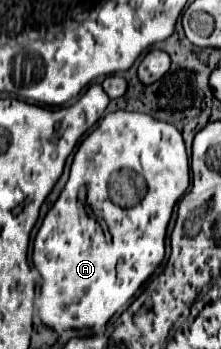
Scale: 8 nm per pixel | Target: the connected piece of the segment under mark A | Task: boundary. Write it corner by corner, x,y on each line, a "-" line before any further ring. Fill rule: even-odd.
111,112
107,114
95,130
83,138
79,144
73,164
71,164
71,176
59,194
59,200
53,204
53,208
47,212
47,216
41,222
41,228
37,230
35,242
33,242
33,270
41,278
41,290
37,298
37,312
43,326
51,330
71,332
71,330
101,330
107,326
111,316
125,306
137,290
149,280
149,276
161,266
165,258
165,236
167,236
167,224
171,220
173,208
177,200
185,194
187,186
191,183
191,172
187,152
183,138
175,126
169,122
155,120
149,114
141,112
-
131,168
137,174
141,174
147,180
147,196
133,208
119,208
109,200
107,194
107,182
111,172
-
79,186
89,186
87,190
87,204
93,210
95,216
103,218
109,226
111,242
105,240
99,224
87,214
83,204
77,198

